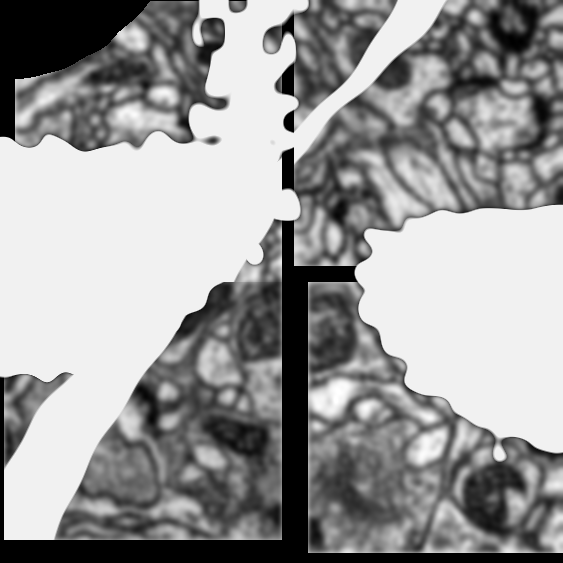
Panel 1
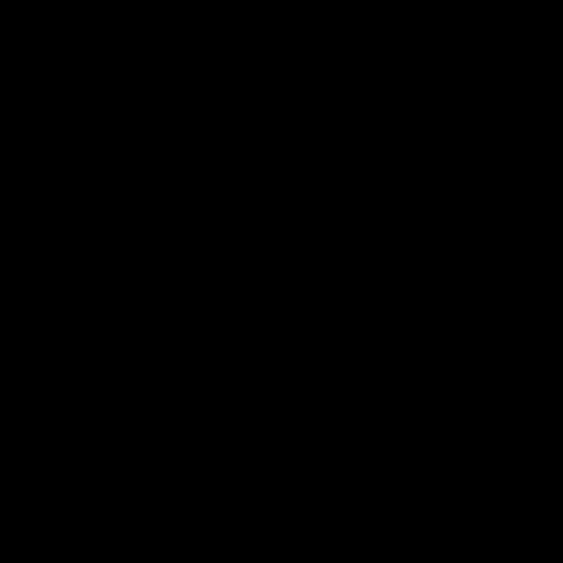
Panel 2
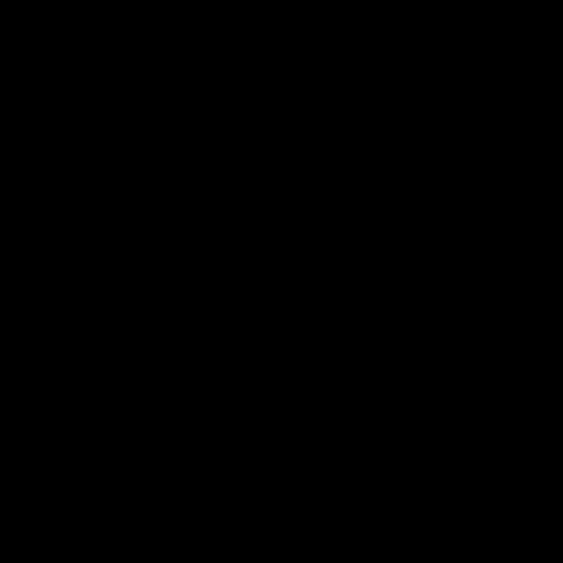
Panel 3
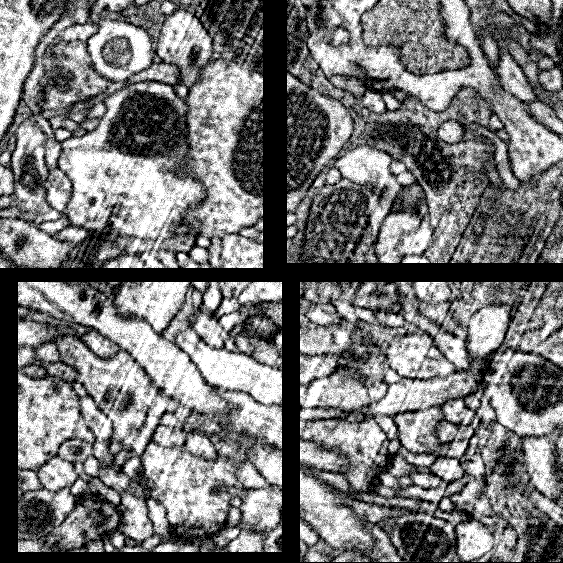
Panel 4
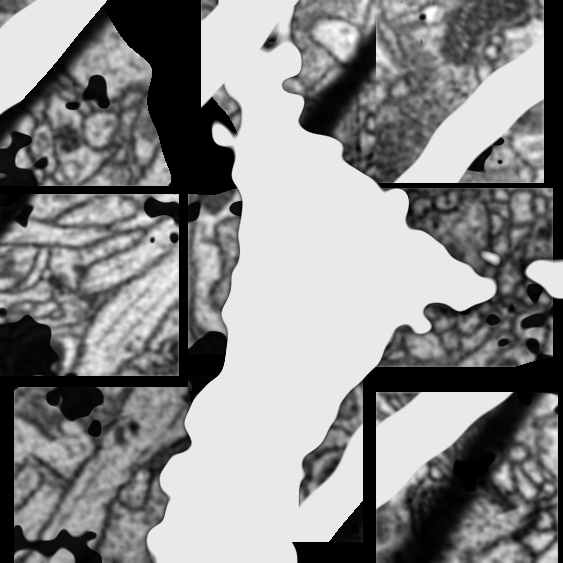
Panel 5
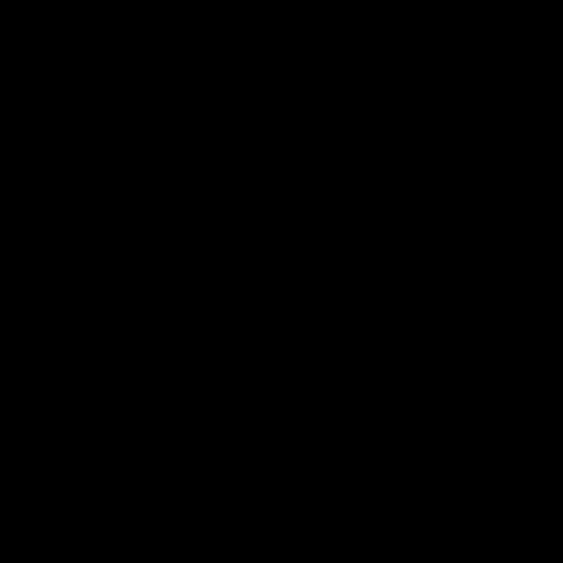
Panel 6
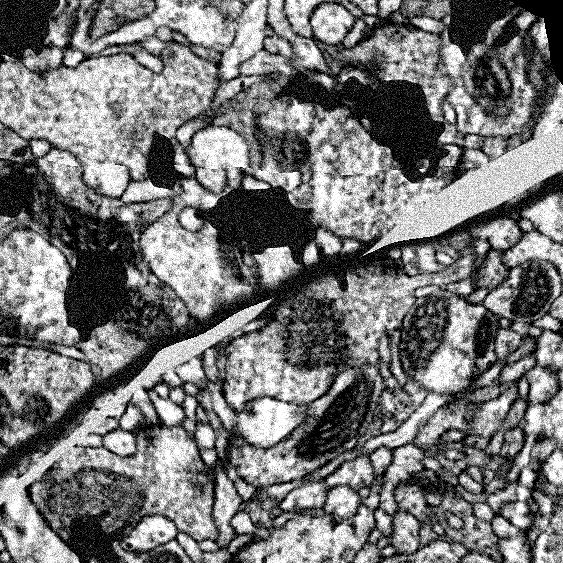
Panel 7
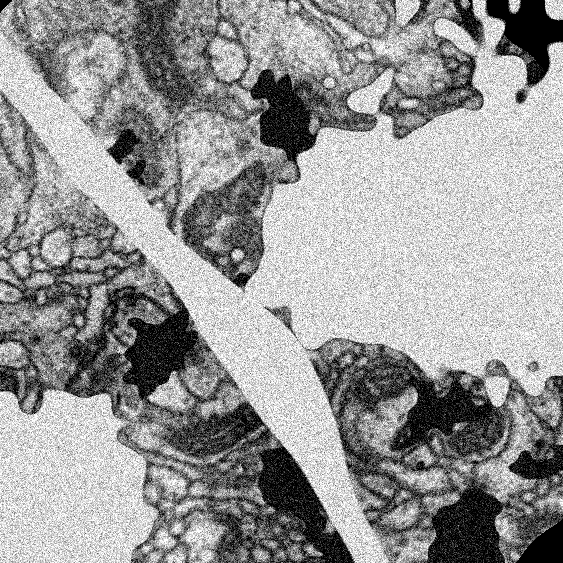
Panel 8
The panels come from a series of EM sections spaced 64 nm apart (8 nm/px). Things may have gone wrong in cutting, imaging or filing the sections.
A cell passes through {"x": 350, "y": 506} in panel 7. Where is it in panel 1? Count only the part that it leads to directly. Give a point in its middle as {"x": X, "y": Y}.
{"x": 548, "y": 164}

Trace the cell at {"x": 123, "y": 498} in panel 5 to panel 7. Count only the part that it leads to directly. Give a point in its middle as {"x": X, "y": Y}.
{"x": 508, "y": 341}

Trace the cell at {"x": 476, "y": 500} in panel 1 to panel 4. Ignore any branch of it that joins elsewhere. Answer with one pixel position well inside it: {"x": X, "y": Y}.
{"x": 532, "y": 397}

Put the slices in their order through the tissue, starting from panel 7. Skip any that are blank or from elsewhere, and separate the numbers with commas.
7, 8, 1, 4, 5

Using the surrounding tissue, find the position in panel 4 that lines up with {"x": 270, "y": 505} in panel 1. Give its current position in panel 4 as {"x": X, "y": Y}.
{"x": 511, "y": 178}

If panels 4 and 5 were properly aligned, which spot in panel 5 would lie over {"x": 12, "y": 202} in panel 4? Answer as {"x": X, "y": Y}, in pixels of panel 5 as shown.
{"x": 95, "y": 154}

